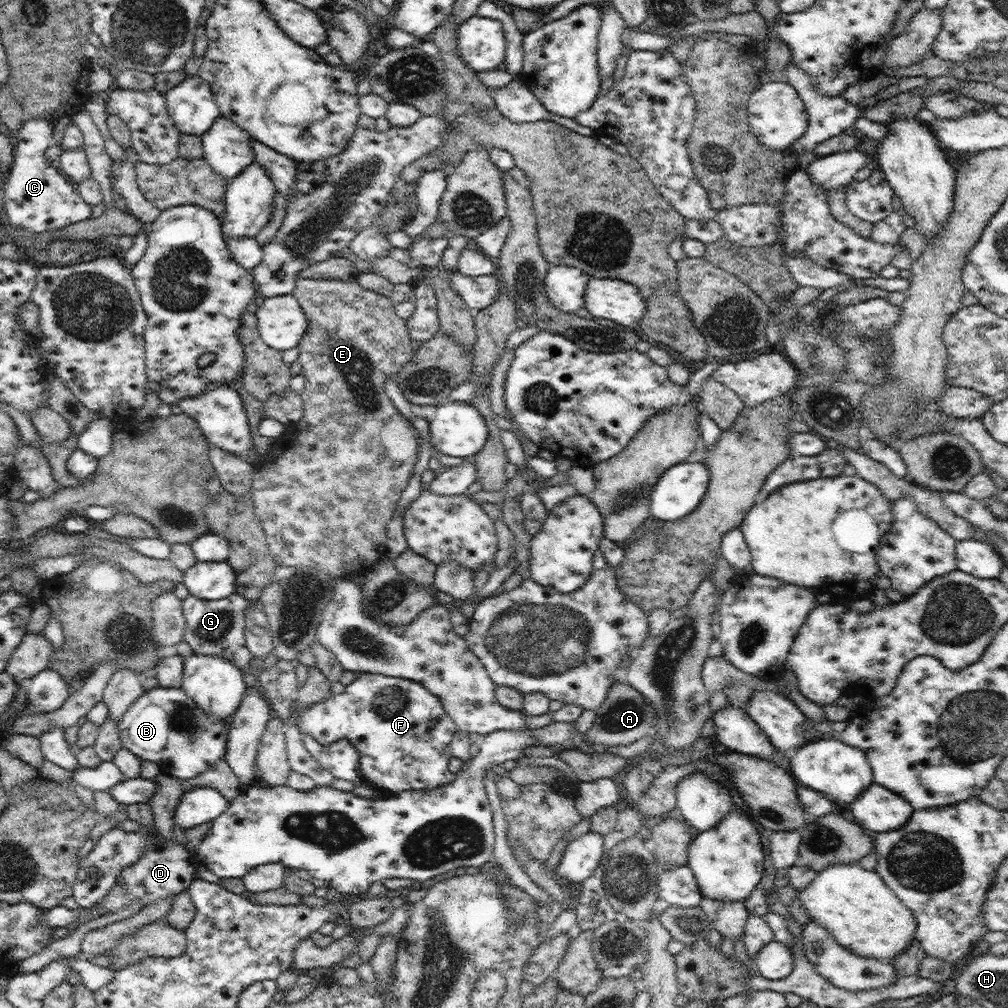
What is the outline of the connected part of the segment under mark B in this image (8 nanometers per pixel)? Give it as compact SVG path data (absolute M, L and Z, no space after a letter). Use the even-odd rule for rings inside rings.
M155 687L144 691L128 707L117 726L123 748L138 758L155 762L162 774L188 780L212 769L225 759L229 722L201 710L182 687Z

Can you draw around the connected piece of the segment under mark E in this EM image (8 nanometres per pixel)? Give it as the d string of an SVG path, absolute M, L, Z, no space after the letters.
M306 279L306 280L299 280L295 284L295 290L293 291L292 295L298 300L298 303L300 304L300 307L302 308L302 311L306 315L307 318L307 329L304 333L304 336L302 337L302 340L300 341L300 344L298 346L299 348L299 358L298 363L302 365L302 375L306 378L305 380L305 387L300 392L301 398L303 400L303 415L298 422L295 422L294 424L288 424L285 427L285 430L282 432L282 434L275 439L270 452L268 455L263 458L256 471L255 474L252 476L252 503L255 507L255 514L258 517L258 522L260 522L260 526L262 526L262 530L264 531L264 534L266 536L266 542L269 546L270 552L272 553L272 556L274 557L274 560L276 561L277 565L280 566L302 566L306 567L308 569L316 569L316 570L324 570L324 572L328 572L328 574L332 574L334 577L350 577L353 575L364 575L370 568L372 568L378 560L381 560L381 558L385 557L385 551L386 551L386 531L388 521L394 516L395 511L398 507L398 503L400 500L400 496L402 496L402 491L408 486L408 482L414 473L414 468L416 465L416 462L419 457L419 448L420 445L418 444L418 440L420 439L420 435L414 425L410 423L410 420L406 419L398 409L392 404L392 400L390 400L390 397L386 394L385 391L385 381L388 379L388 377L391 377L392 379L395 377L395 375L406 365L408 362L411 361L412 355L414 355L414 350L410 348L409 342L411 341L410 336L408 334L408 326L406 326L406 321L404 319L400 318L395 312L393 303L391 298L386 298L380 296L380 294L376 294L376 292L372 292L372 290L364 290L362 286L359 285L359 283L354 279Z

